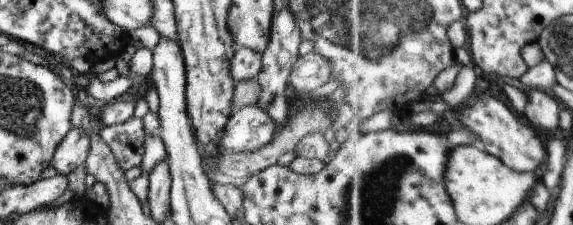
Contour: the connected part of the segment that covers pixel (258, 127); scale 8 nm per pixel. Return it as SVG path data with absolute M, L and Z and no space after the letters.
M257 103L233 112L218 143L220 152L252 153L272 141L277 126Z

